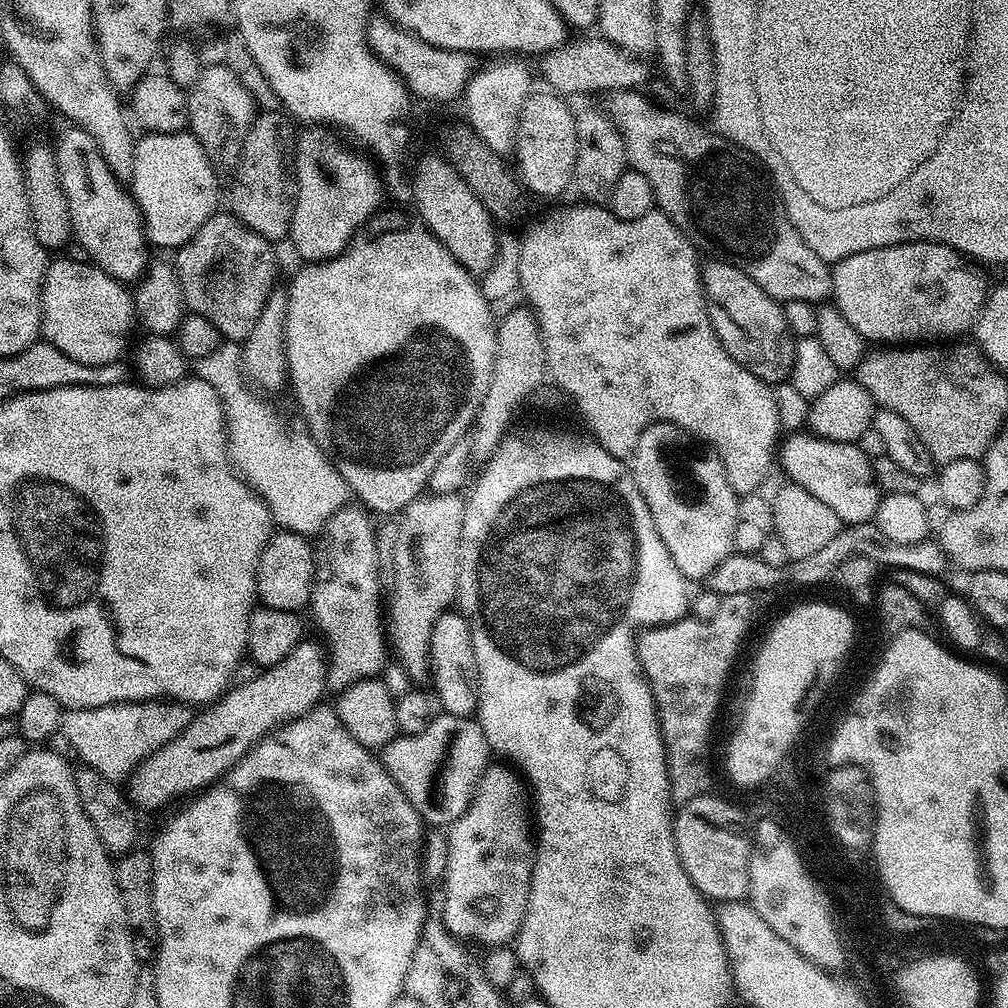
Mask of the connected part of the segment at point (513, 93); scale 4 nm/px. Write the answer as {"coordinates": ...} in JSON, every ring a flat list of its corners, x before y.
{"coordinates":[[500,54,495,57,493,64,485,68,477,67,468,84,464,87,462,101,468,127,474,129,478,138,490,146,490,150,501,154,513,151,516,142,516,131,522,114,524,97,533,91,532,76,523,64,521,57,516,54]]}

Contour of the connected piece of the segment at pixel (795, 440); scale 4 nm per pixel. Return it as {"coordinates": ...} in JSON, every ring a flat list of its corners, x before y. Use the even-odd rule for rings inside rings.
{"coordinates":[[805,434,805,436,792,436,785,439,778,448,778,464,784,467,784,472,791,483,802,486,814,494,814,498,826,502,834,514,845,524,866,524,875,517,882,499,880,487,876,484,876,475,872,472,872,460,860,448,859,443,847,444,834,442,823,436]]}

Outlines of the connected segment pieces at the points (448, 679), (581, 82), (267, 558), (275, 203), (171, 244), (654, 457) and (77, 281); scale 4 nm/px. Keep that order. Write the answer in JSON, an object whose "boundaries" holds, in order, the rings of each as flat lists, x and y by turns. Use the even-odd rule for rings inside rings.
{"boundaries":[[[459,611,444,612,438,622,434,622,434,634,430,634,430,662,430,684,436,687,434,696,439,707,455,716,472,716,478,706,480,671,474,658,472,631]],[[599,34,588,36,585,40,569,39,554,50,543,53,539,60,540,72,548,83,545,85,557,94,600,92,606,88,607,90,639,89,640,83,648,76,648,68,641,57,633,56,631,52]],[[273,531,260,555,256,571,256,595,259,603,265,608,286,610,299,613,300,608,307,609,312,599,312,580,315,577,315,551,311,539,303,532]],[[261,111,246,134,236,175,230,184,232,215,269,242,283,241,287,237,296,205,294,169,298,132,292,129,291,123,293,121,283,111]],[[191,131,153,132,137,139,130,191,144,218,149,245,175,250,185,244,221,207,220,188,206,150]],[[658,420,655,424,648,424,646,430,642,430,630,457,630,467,634,482,638,482,638,490,642,490,642,498,646,498,646,506,650,506,654,526,658,526,658,534,662,542,666,542,666,550,670,550,674,558,674,566,678,566,680,573,689,582,700,582,713,575,719,569,716,567,728,555,733,555,734,522,738,514,738,494,726,478,718,454,677,424]],[[56,260,49,263,40,291,40,331,49,344,58,346,62,354,82,362,86,366,102,366,121,359,128,348,128,335,134,325,134,296,121,281,110,278,91,262,80,260]]]}

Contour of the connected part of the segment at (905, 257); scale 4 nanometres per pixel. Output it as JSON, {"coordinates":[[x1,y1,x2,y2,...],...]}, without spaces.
{"coordinates":[[913,240,911,244,891,244,885,248,875,248,859,252,853,256,847,256,839,264,831,269,832,272,832,296,837,310,844,315,846,322,858,330,858,334,868,342,879,342,884,346,912,346,917,342,948,342,953,338,960,338,964,331,975,325,976,319,986,307,986,287,984,288,984,276,979,272,979,267,973,266,961,253,945,244,935,244,932,240]]}

